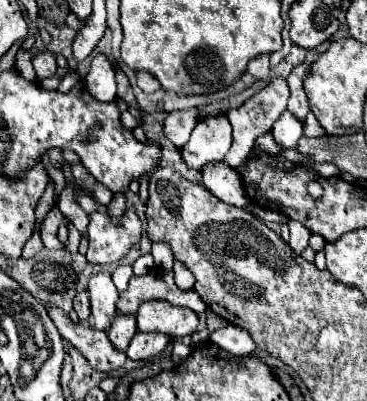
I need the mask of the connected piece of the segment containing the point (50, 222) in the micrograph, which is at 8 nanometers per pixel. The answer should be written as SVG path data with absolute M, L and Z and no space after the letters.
M54 205L51 212L45 216L45 220L41 222L41 240L49 250L57 250L63 248L63 244L57 240L59 217L64 217L57 205Z

